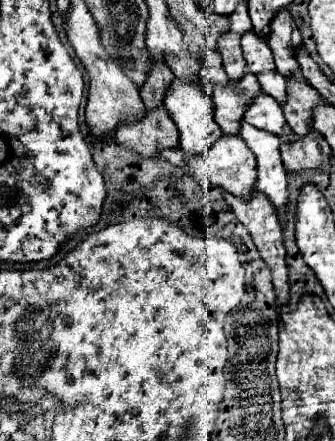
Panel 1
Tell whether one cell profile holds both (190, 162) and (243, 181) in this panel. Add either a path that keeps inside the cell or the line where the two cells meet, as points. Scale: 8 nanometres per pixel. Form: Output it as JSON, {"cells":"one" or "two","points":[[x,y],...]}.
{"cells":"one","points":[[216,177]]}

